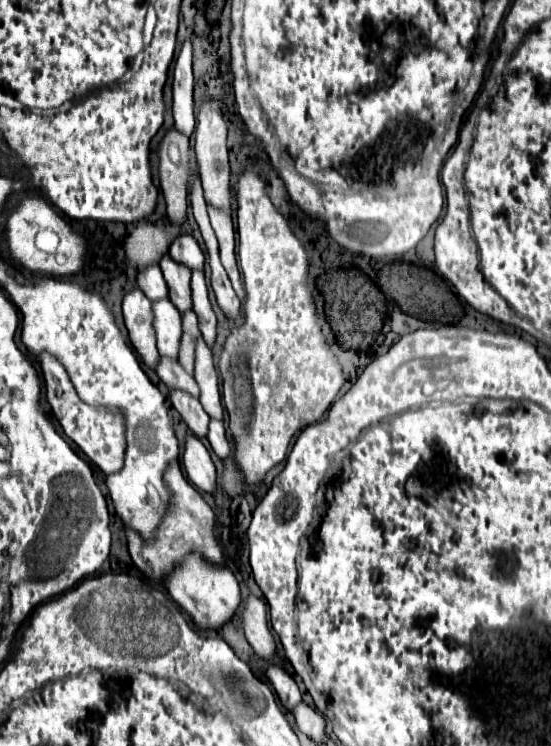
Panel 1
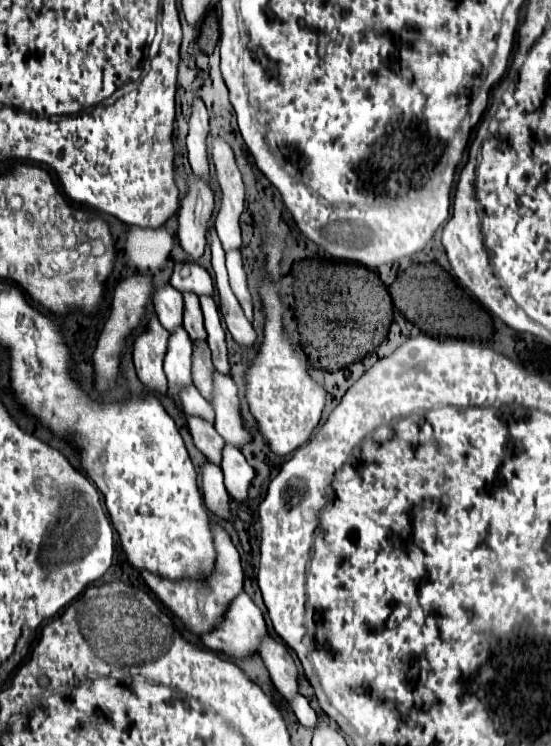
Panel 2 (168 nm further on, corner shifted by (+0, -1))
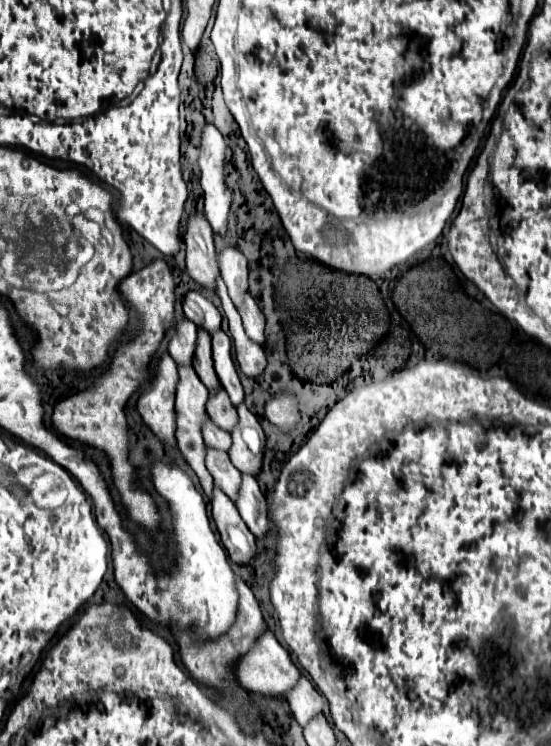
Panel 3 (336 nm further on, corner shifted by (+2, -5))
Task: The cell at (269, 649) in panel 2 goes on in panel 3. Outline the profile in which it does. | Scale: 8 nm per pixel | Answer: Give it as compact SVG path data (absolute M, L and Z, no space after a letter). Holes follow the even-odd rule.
M301 675L299 685L295 685L285 695L297 723L303 727L313 715L323 711L323 695L319 695L317 689L313 689L313 683L307 681L305 675Z

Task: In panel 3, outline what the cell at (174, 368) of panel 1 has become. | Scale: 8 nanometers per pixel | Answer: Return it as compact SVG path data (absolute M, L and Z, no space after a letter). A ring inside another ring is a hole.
M207 417L201 431L203 431L205 445L215 447L215 449L221 449L221 451L229 451L229 447L231 447L231 435L227 431L217 429L217 425L213 425L213 419Z

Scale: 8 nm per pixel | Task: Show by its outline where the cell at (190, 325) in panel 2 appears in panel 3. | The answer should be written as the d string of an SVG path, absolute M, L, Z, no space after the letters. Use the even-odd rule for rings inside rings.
M197 329L197 349L193 355L193 367L199 375L199 379L207 385L209 391L217 389L219 379L215 375L213 369L213 359L211 359L211 335L209 333L201 333L201 329Z

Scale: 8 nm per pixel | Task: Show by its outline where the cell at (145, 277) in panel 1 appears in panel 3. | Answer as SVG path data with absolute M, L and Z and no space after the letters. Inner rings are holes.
M181 319L175 325L175 335L169 341L169 355L177 361L177 365L189 365L193 359L193 349L195 349L195 339L197 339L197 327L189 319Z

